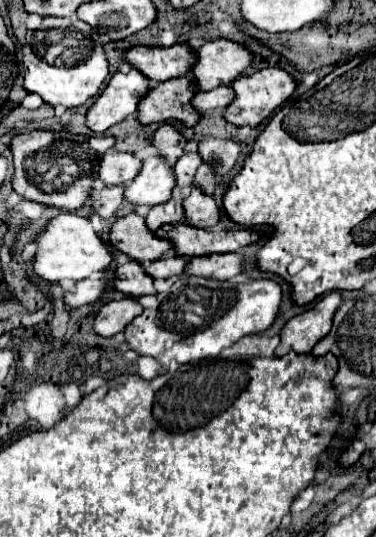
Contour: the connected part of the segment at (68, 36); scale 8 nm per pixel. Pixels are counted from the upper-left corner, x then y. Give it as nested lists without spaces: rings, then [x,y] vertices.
[[[45,17],[39,29],[27,31],[23,47],[25,83],[31,93],[39,93],[51,107],[79,107],[99,95],[103,81],[109,75],[103,35],[79,17]]]

